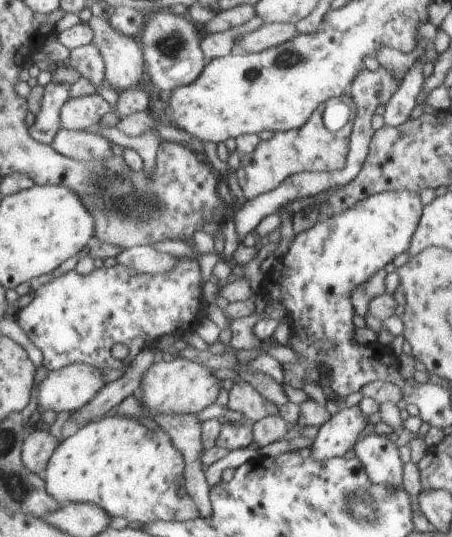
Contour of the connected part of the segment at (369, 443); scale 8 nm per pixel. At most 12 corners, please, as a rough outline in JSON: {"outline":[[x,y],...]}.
{"outline":[[372,430],[354,450],[373,484],[401,488],[399,447]]}

